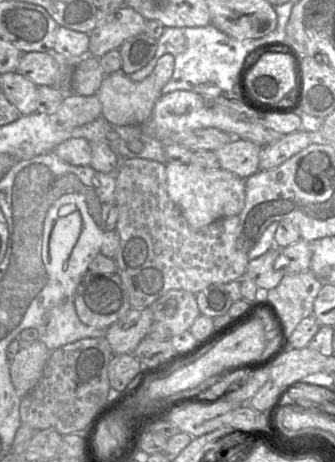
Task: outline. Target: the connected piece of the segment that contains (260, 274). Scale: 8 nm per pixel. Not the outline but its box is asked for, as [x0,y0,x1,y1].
[246,245,285,290]

